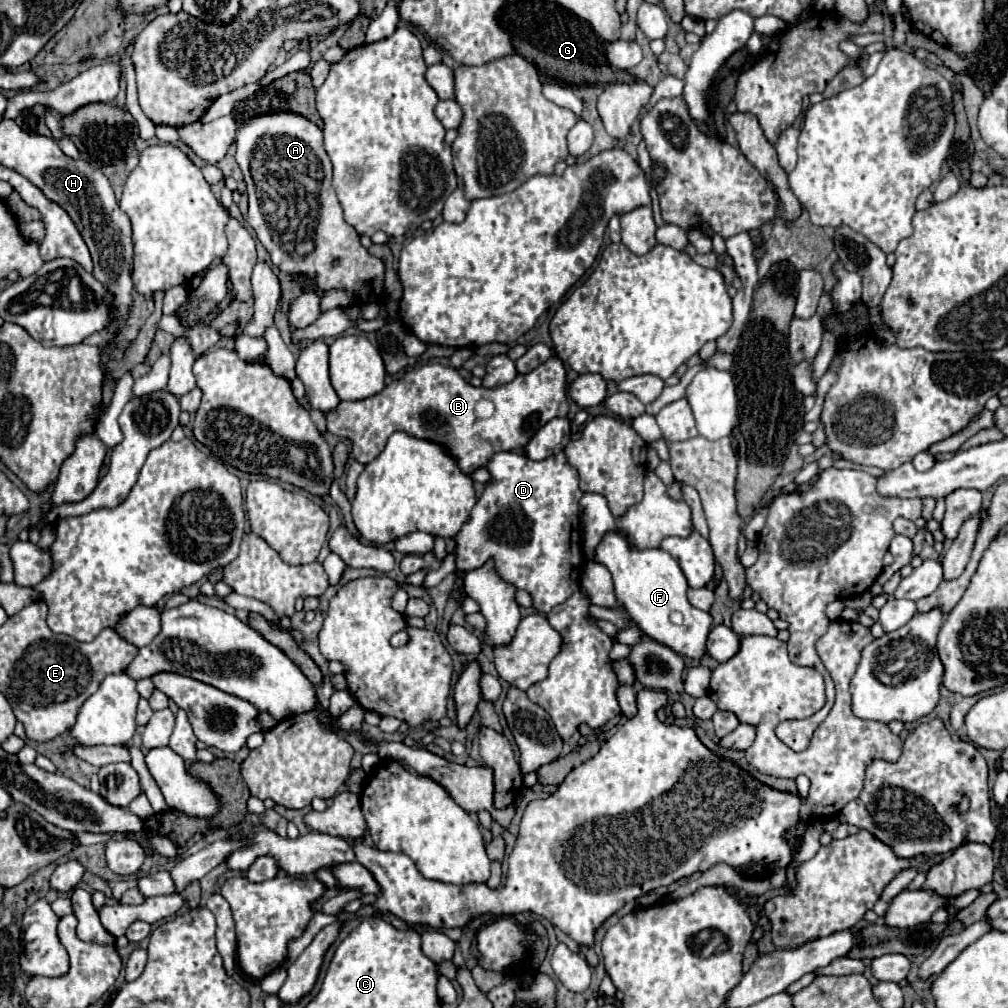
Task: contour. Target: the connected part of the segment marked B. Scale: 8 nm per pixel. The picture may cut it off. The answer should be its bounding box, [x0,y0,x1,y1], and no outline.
[327,348,569,476]

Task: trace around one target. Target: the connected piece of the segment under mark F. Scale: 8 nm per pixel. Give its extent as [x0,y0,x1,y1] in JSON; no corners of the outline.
[593,530,711,660]

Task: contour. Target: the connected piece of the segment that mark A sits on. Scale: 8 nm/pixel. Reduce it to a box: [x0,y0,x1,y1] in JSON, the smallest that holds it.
[237,112,383,304]

